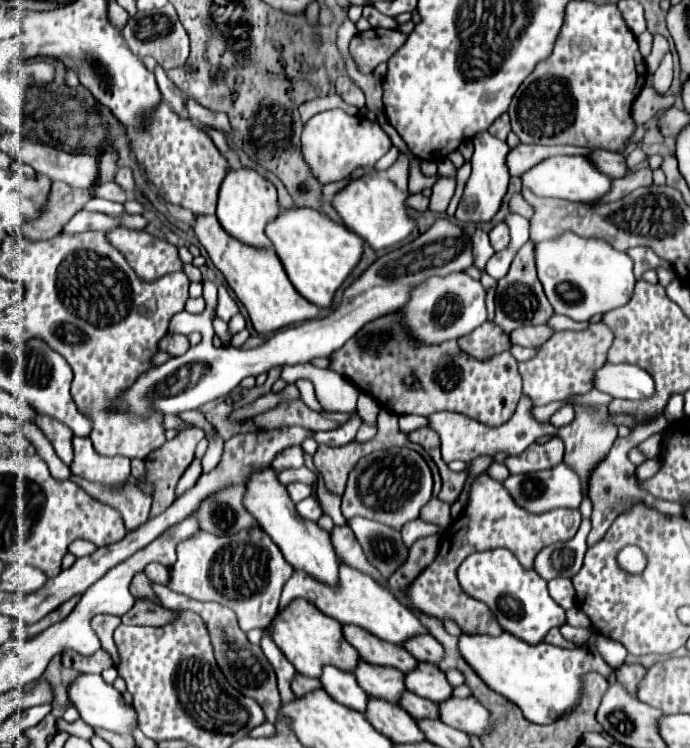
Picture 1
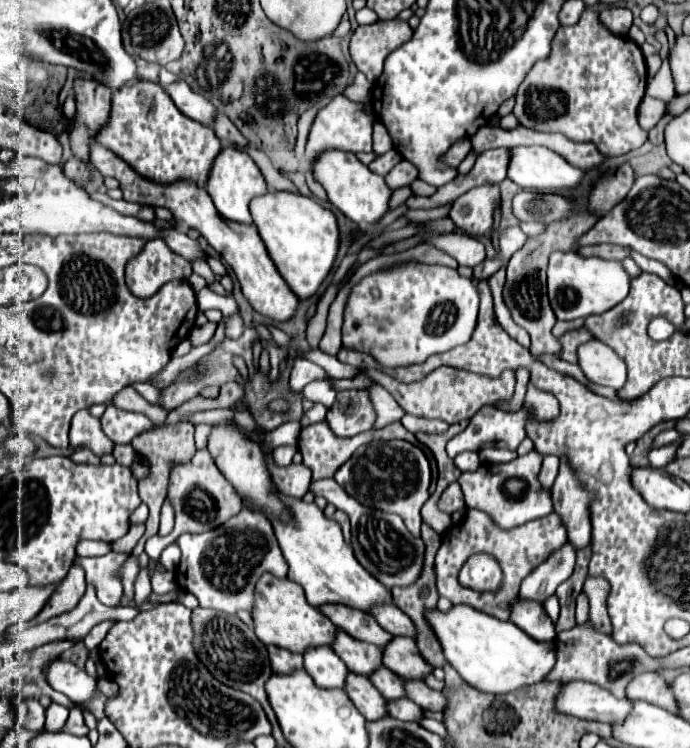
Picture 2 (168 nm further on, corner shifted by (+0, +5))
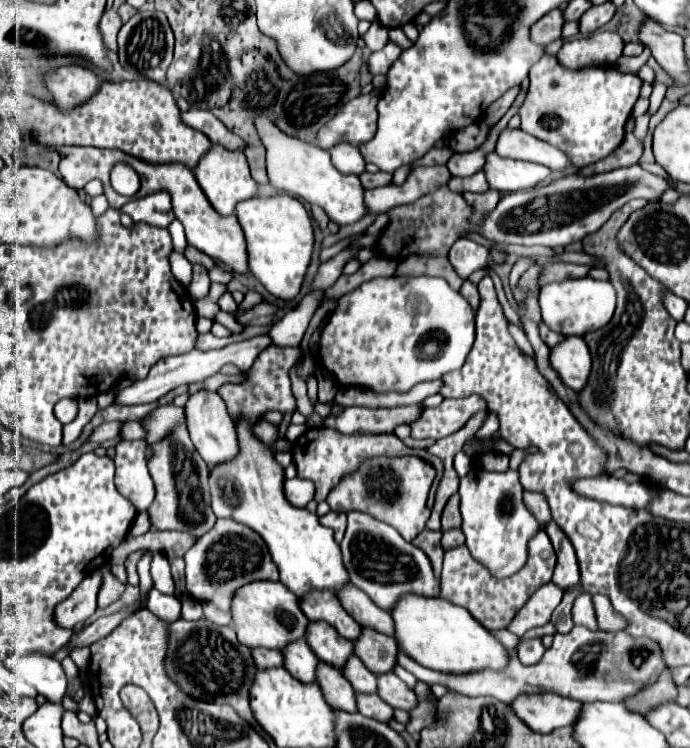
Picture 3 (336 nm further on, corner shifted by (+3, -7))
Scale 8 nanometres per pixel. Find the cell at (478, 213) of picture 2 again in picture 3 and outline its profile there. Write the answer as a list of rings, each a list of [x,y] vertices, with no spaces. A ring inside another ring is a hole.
[[[457,240],[449,250],[449,260],[457,274],[467,280],[475,270],[481,270],[489,260],[489,250],[473,240]]]

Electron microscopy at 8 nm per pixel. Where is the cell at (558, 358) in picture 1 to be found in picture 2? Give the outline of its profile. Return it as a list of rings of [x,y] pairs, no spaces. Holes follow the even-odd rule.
[[[580,328],[578,332],[566,332],[566,336],[560,338],[562,342],[562,352],[558,354],[562,360],[576,364],[576,348],[578,344],[584,344],[586,340],[590,340],[590,332],[586,332],[586,328]]]

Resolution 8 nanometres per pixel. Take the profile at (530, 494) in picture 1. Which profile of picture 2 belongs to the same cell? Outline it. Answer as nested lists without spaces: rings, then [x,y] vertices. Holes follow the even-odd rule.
[[[532,450],[506,464],[480,464],[474,472],[462,472],[458,482],[462,486],[466,506],[486,512],[502,530],[512,530],[530,520],[548,516],[552,512],[550,492],[542,490],[536,478],[540,472],[540,462],[542,456]]]

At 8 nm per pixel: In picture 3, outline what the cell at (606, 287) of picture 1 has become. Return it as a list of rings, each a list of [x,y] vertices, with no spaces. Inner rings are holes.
[[[589,276],[569,278],[569,280],[545,284],[539,294],[539,304],[541,304],[543,322],[553,332],[559,332],[563,336],[583,336],[591,330],[603,328],[611,320],[617,304],[617,294],[611,282],[595,280]]]

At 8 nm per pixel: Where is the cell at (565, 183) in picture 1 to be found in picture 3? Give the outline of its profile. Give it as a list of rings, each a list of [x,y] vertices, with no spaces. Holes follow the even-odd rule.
[[[495,152],[487,154],[487,162],[483,170],[487,172],[489,186],[499,192],[531,190],[541,184],[547,184],[551,176],[551,170],[547,170],[541,164],[501,158]]]

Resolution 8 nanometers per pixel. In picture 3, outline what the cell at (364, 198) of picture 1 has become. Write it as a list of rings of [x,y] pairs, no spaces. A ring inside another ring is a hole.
[[[259,118],[255,120],[255,126],[263,140],[263,146],[267,148],[267,174],[273,188],[287,192],[289,196],[303,198],[309,204],[319,204],[339,226],[355,224],[369,212],[365,204],[365,188],[361,186],[359,176],[339,172],[333,166],[327,150],[287,136],[271,120]]]

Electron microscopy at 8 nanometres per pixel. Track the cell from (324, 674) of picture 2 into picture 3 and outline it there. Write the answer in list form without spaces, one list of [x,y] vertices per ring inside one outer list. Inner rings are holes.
[[[299,640],[299,644],[291,644],[283,654],[285,668],[291,676],[309,684],[315,682],[315,668],[319,666],[319,658],[315,656],[315,652],[311,652],[305,640]]]

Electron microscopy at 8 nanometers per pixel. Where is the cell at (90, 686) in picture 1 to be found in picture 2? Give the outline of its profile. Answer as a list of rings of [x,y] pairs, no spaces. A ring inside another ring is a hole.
[[[62,658],[50,660],[44,666],[44,676],[46,676],[46,682],[54,690],[66,694],[72,702],[82,704],[88,698],[92,698],[94,694],[98,694],[96,678],[88,676],[86,670],[80,670],[78,666],[74,666],[68,660],[62,660]]]

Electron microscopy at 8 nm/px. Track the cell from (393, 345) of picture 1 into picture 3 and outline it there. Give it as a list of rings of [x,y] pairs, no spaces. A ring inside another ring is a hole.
[[[481,396],[467,398],[447,398],[437,408],[425,408],[411,426],[411,438],[445,438],[459,428],[475,414],[487,410],[487,402]]]

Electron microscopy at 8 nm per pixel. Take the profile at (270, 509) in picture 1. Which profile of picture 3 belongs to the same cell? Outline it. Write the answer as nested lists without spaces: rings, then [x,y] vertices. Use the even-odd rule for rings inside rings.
[[[195,392],[191,394],[187,406],[187,428],[189,436],[199,450],[201,458],[209,464],[209,468],[215,468],[215,464],[223,464],[227,460],[233,460],[239,454],[239,440],[237,440],[237,430],[233,420],[229,418],[229,412],[217,392]]]

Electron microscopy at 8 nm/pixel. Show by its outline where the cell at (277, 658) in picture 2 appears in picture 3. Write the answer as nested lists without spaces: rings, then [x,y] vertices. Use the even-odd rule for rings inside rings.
[[[253,648],[253,658],[259,670],[267,670],[267,668],[281,668],[285,666],[285,656],[283,652],[275,652],[275,650],[267,650],[267,648]]]

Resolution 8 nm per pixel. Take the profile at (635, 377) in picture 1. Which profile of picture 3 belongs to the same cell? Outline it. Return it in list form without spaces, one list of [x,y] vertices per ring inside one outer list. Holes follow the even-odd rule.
[[[569,336],[551,348],[551,366],[569,388],[575,392],[583,390],[591,374],[591,354],[585,340],[581,336]]]

